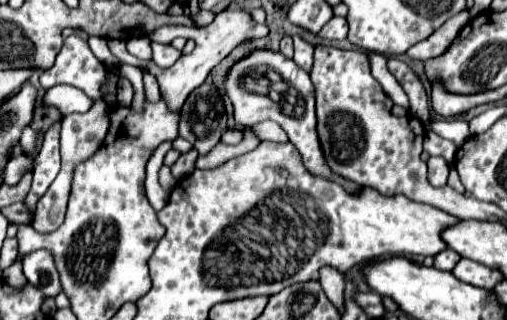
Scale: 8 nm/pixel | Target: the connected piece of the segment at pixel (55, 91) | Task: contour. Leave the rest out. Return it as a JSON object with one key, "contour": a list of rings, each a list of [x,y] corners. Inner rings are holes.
{"contour":[[[60,84],[60,86],[46,90],[44,106],[54,106],[62,115],[74,112],[84,113],[90,110],[92,100],[86,98],[82,90],[68,86],[68,84]]]}

